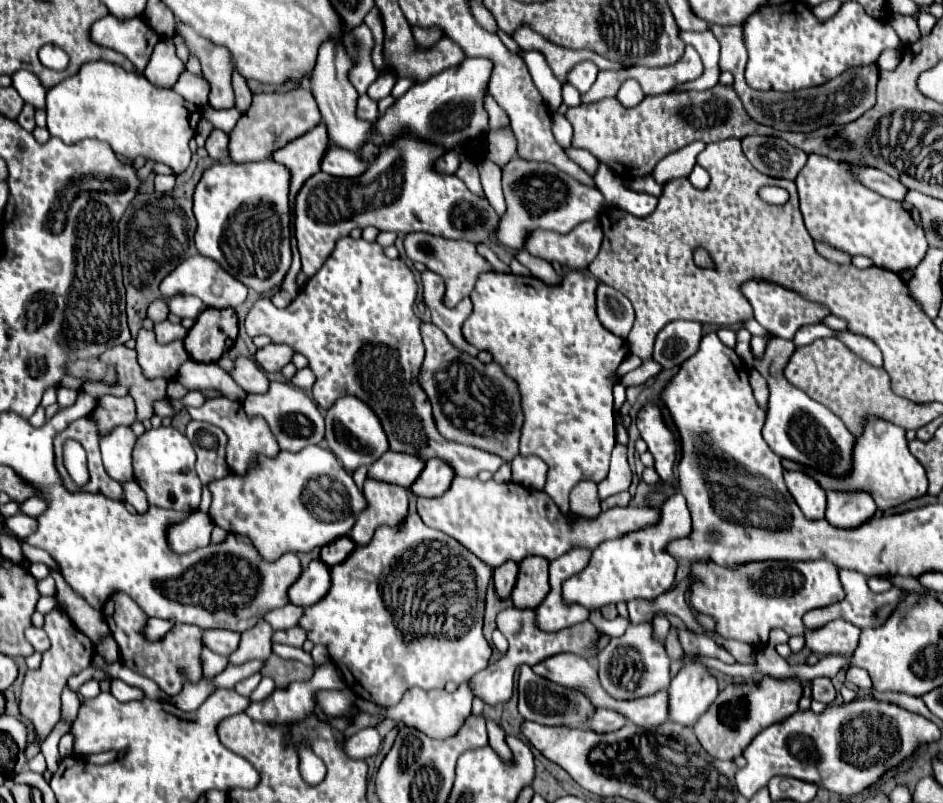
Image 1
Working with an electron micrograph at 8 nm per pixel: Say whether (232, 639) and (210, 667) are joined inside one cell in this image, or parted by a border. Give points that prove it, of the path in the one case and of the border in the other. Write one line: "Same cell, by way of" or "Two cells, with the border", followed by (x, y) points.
Two cells, with the border (203, 647), (209, 648), (210, 650), (212, 650), (212, 652), (215, 652), (216, 654), (221, 654), (229, 657)

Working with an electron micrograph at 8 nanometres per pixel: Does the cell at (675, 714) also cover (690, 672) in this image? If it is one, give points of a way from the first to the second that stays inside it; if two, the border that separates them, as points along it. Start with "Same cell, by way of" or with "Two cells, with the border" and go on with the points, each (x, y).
Same cell, by way of (694, 681)

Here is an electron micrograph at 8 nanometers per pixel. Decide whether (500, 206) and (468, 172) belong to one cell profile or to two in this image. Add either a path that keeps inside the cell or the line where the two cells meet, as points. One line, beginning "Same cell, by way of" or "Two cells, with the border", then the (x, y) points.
Two cells, with the border (476, 161), (477, 168), (479, 170), (480, 181), (484, 193), (487, 197), (486, 199)

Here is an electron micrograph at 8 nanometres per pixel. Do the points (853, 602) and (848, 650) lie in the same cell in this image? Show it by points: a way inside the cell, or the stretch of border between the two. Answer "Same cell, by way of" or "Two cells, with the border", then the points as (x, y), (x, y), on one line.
Two cells, with the border (805, 629), (815, 630), (816, 628), (829, 625), (830, 622), (839, 619), (851, 622), (854, 626), (857, 626), (861, 629)

